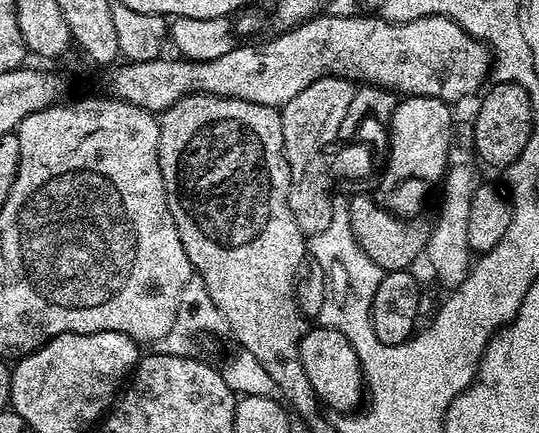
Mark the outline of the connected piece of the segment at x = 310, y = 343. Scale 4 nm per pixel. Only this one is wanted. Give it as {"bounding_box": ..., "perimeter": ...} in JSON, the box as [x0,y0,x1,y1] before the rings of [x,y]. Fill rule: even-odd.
{"bounding_box":[299,327,366,414],"perimeter":[[[310,327],[299,342],[299,362],[303,362],[303,370],[318,401],[326,409],[334,408],[337,414],[349,414],[362,407],[366,387],[359,358],[355,354],[355,346],[351,346],[337,328]]]}

